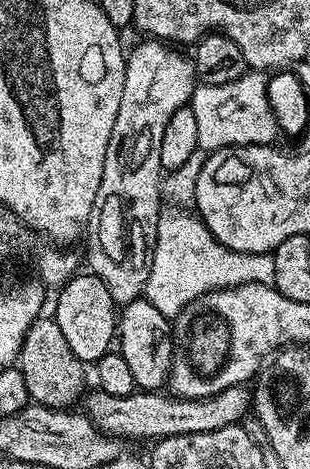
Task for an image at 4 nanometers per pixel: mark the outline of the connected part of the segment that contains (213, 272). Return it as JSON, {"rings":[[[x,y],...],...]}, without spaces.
{"rings":[[[169,205],[162,210],[159,217],[157,233],[159,238],[153,246],[153,260],[151,261],[151,273],[145,282],[143,298],[151,301],[159,313],[170,317],[176,317],[185,310],[189,304],[194,303],[201,295],[209,291],[222,291],[231,286],[229,279],[213,279],[216,275],[245,275],[241,277],[264,277],[272,281],[275,277],[275,261],[272,254],[263,253],[239,253],[227,249],[207,229],[207,225],[196,214],[190,213],[177,205]]]}

